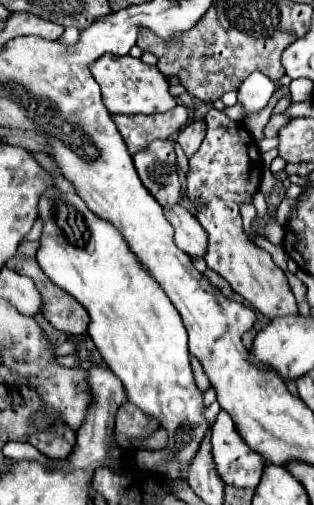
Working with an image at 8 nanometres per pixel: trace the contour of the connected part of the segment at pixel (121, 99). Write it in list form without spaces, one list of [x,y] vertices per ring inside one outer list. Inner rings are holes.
[[[106,53],[94,65],[90,65],[90,71],[98,85],[102,87],[102,101],[110,113],[124,113],[124,115],[152,115],[152,113],[164,113],[176,107],[176,99],[168,93],[168,79],[158,71],[158,67],[146,65],[136,57],[130,55],[112,55]]]

